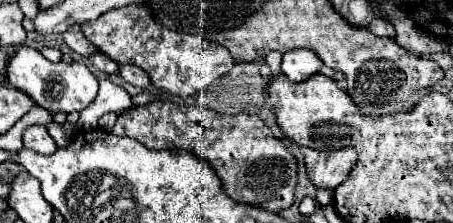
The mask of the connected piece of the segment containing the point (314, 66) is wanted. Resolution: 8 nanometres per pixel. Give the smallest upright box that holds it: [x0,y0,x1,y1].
[281,49,321,81]

